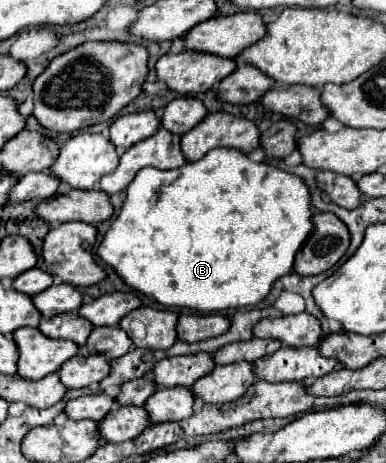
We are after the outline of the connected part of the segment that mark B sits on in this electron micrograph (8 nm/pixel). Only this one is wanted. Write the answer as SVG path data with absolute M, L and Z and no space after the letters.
M214 148L198 162L186 162L184 166L176 170L156 170L156 168L144 168L136 174L132 184L126 190L126 200L122 204L122 210L118 218L112 222L108 232L104 234L104 240L98 246L98 256L116 270L116 274L122 278L124 284L130 288L142 292L144 296L154 298L162 306L172 308L190 308L196 312L222 312L228 308L244 308L244 306L256 306L260 300L264 300L270 292L270 286L280 276L288 274L294 266L294 258L302 242L312 230L312 212L310 212L310 190L304 186L302 178L288 174L284 170L278 170L268 164L256 164L248 160L246 154L240 154L232 148Z

